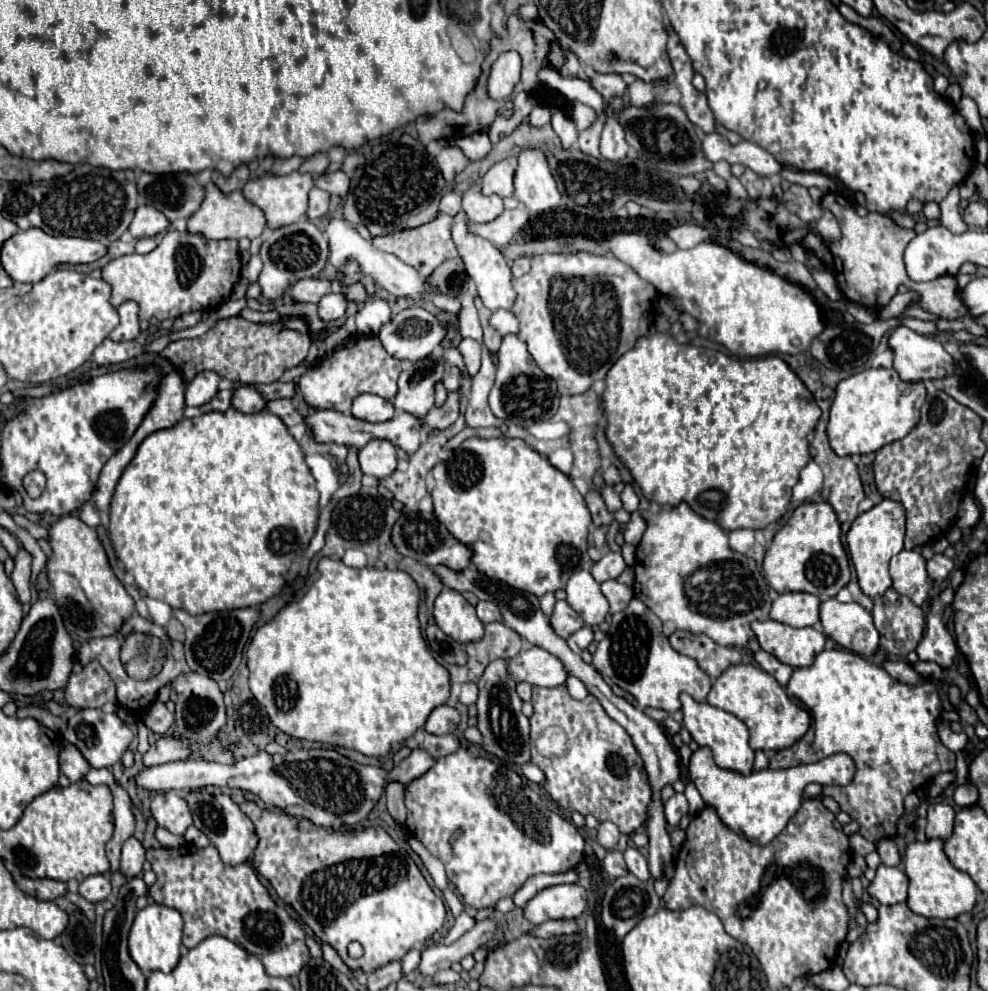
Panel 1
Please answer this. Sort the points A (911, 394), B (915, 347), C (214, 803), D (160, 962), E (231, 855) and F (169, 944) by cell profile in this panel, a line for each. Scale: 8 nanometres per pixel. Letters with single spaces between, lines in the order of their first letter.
A
B
C E
D F

